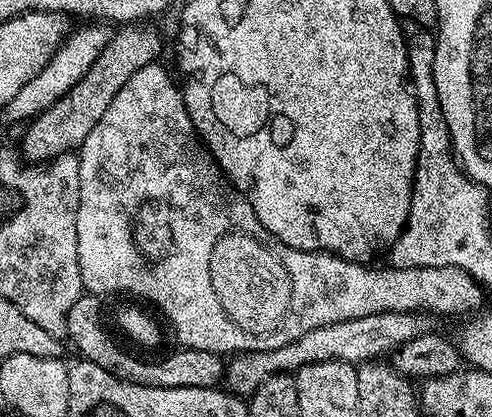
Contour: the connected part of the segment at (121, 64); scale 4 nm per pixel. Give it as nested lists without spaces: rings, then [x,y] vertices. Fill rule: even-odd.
[[[135,22],[118,26],[117,35],[115,31],[109,43],[99,53],[98,59],[87,73],[83,74],[82,79],[46,111],[39,112],[24,128],[25,136],[21,139],[19,151],[30,164],[44,165],[57,155],[73,153],[80,149],[91,129],[95,129],[103,113],[107,113],[111,101],[115,101],[115,93],[119,93],[119,89],[127,85],[127,81],[136,71],[162,58],[160,33],[153,27],[145,26],[149,25]]]

